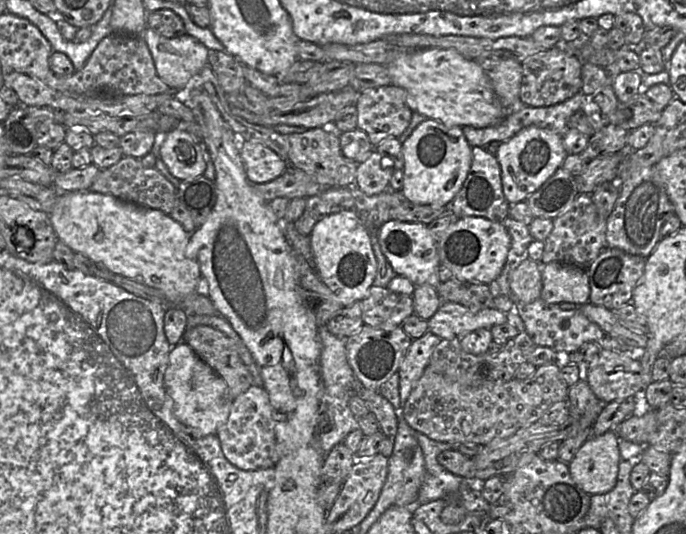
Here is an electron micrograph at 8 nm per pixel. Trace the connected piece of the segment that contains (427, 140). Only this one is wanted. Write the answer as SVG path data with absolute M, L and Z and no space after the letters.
M425 119L402 144L404 159L402 193L415 205L449 207L461 189L472 162L472 147L462 127Z

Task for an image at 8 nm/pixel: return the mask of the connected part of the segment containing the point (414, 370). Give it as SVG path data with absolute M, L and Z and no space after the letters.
M429 330L420 338L413 339L403 357L397 373L399 374L400 404L403 405L428 366L431 353L441 338Z

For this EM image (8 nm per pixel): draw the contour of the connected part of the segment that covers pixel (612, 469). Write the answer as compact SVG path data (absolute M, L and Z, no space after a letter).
M612 430L590 437L569 464L573 480L589 495L604 494L615 487L621 461L618 442Z

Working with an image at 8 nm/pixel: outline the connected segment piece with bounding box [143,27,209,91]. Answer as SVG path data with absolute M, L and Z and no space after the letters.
M150 28L143 32L156 73L169 87L180 91L208 64L209 49L187 34L166 38Z

